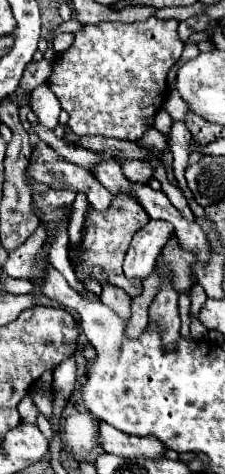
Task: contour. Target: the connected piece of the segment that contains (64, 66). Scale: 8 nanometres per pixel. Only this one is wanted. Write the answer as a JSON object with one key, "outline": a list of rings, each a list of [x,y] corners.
{"outline":[[[149,17],[145,21],[135,21],[135,23],[119,23],[119,21],[101,21],[97,25],[83,25],[77,33],[75,33],[75,41],[73,45],[55,57],[55,67],[49,75],[49,89],[57,95],[61,107],[69,113],[69,129],[75,135],[103,135],[103,137],[117,137],[117,139],[127,139],[127,141],[137,141],[143,131],[147,131],[149,127],[153,127],[153,117],[157,115],[157,111],[163,107],[165,97],[167,97],[167,73],[173,67],[173,63],[181,57],[183,53],[183,45],[177,33],[177,21],[175,19],[157,19],[157,17]]]}

